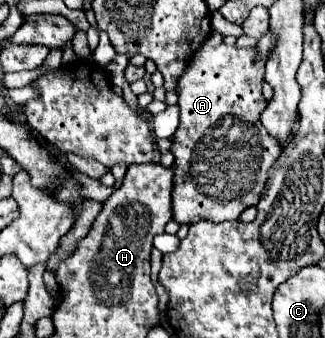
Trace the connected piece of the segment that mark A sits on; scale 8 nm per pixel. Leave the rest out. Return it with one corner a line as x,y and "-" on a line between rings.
221,43
219,47
201,45
189,61
183,77
177,83
181,121
173,135
171,151
175,155
175,177
173,177
173,219
179,225
193,225
201,219
223,223
235,221
239,215
255,205
265,189
267,171
281,155
277,141
261,127
259,113
267,107
261,95
265,65
257,61
255,49
239,49

